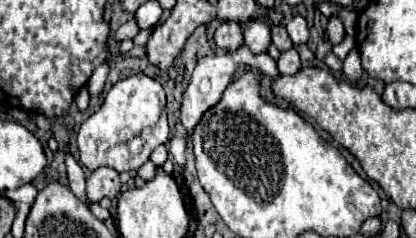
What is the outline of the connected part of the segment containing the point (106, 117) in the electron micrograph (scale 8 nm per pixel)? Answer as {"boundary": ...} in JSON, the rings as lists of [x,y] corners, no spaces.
{"boundary":[[[135,74],[117,82],[107,94],[101,108],[89,116],[77,134],[81,166],[97,170],[101,166],[115,168],[117,172],[139,170],[151,156],[151,152],[169,140],[165,92],[163,86],[145,76]]]}

